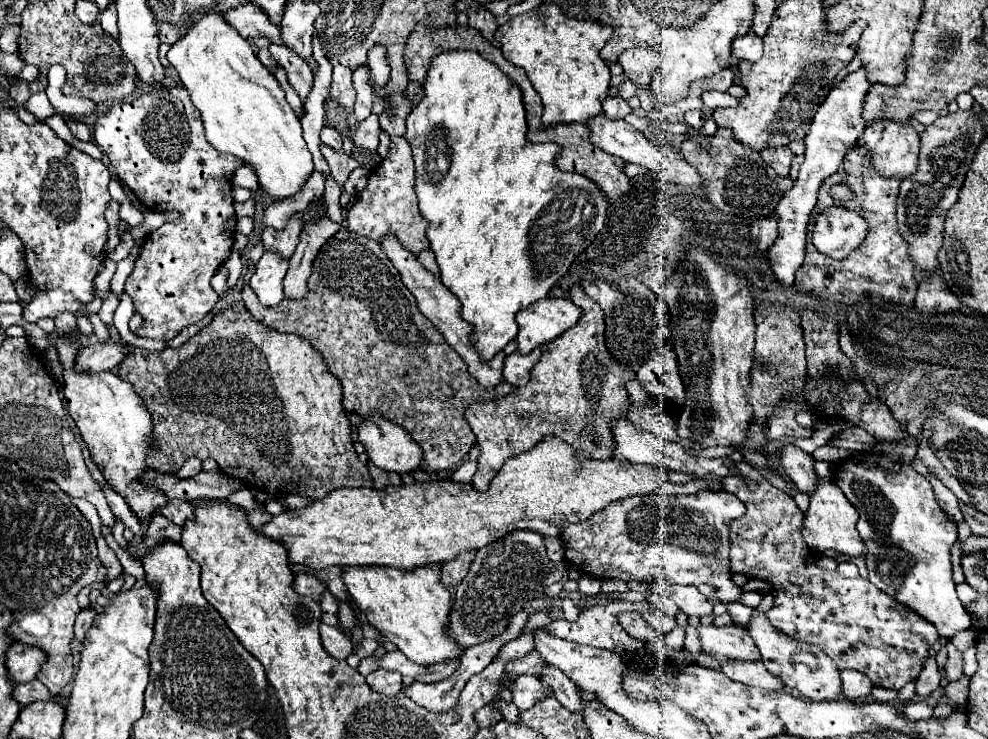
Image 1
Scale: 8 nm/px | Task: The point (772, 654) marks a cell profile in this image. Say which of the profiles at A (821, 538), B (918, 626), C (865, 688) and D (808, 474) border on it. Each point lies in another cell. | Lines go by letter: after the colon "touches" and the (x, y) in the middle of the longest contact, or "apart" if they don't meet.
A: apart
B: touches (787, 634)
C: touches (842, 687)
D: apart

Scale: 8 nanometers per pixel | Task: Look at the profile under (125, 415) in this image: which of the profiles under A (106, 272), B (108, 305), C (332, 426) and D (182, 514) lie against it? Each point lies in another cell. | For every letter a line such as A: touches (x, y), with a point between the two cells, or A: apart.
A: apart
B: apart
C: touches (146, 408)
D: touches (162, 505)

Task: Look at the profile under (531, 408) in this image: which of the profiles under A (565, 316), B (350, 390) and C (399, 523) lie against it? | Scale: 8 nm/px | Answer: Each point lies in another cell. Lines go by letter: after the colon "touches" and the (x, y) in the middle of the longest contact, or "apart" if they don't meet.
A: touches (572, 325)
B: touches (477, 402)
C: touches (534, 446)

